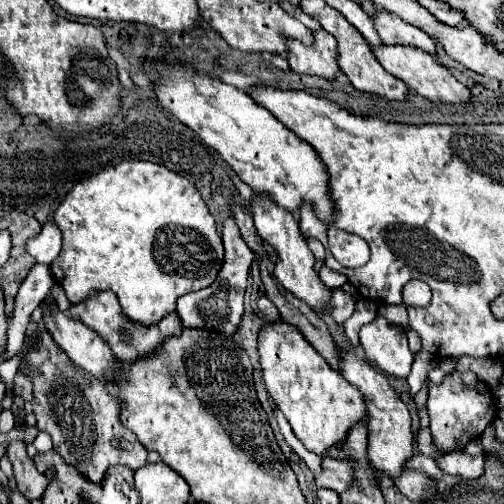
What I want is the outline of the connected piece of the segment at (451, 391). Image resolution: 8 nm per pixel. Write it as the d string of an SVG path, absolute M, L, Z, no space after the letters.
M471 372L447 374L439 385L429 381L427 410L429 410L429 418L431 418L433 444L443 454L463 450L469 440L479 438L483 434L483 430L487 428L487 424L493 422L493 416L495 416L493 396L491 396L487 384L483 384Z

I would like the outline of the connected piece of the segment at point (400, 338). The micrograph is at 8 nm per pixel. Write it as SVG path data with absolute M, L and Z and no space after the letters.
M377 316L373 322L361 328L359 338L365 356L373 366L397 378L409 376L413 354L407 346L407 336L401 326L387 322L383 316Z

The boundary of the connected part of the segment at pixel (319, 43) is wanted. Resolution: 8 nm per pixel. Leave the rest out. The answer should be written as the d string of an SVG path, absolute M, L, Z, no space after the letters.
M323 28L313 30L313 44L305 46L299 40L287 40L287 62L293 72L321 76L333 80L339 72L337 66L337 42Z

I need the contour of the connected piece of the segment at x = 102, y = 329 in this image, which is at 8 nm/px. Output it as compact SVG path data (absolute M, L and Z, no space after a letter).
M93 292L93 296L89 296L89 300L83 300L81 304L71 304L69 312L73 318L79 318L85 326L95 330L109 344L109 348L113 350L117 360L121 360L125 364L129 364L137 356L151 354L167 336L181 334L181 322L175 312L165 316L159 324L153 324L153 326L141 326L137 322L131 322L129 318L125 318L125 314L119 306L119 300L117 300L117 296L113 296L113 292Z

